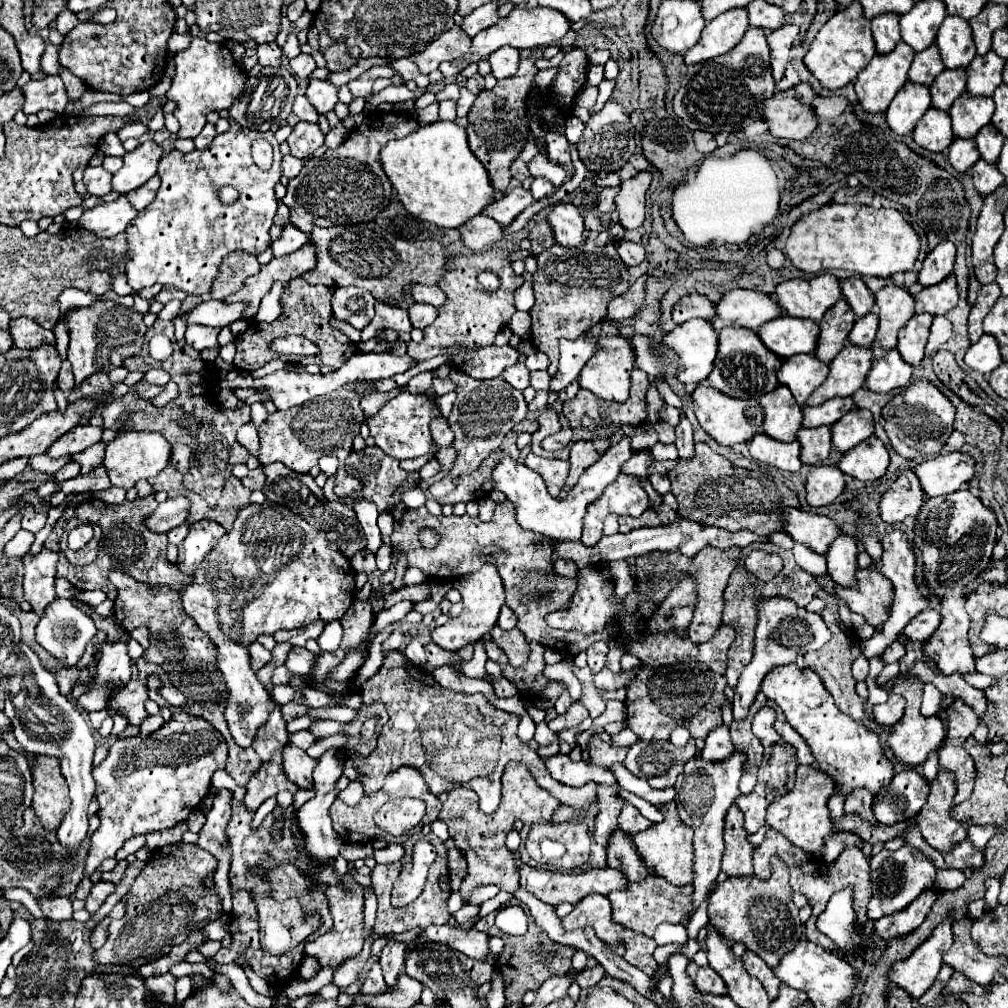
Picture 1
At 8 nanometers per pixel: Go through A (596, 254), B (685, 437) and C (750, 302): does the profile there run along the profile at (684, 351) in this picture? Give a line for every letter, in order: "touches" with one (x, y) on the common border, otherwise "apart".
A: apart
B: apart
C: touches (713, 327)

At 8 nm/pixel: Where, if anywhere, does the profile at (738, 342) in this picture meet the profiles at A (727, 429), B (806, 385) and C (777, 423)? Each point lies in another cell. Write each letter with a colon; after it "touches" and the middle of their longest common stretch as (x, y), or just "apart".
A: touches (728, 394)
B: touches (777, 372)
C: touches (769, 391)

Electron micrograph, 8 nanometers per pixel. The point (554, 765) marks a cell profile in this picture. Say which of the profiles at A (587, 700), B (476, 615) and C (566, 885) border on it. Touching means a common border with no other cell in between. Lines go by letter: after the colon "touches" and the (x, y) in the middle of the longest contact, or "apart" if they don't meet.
A: apart
B: apart
C: apart

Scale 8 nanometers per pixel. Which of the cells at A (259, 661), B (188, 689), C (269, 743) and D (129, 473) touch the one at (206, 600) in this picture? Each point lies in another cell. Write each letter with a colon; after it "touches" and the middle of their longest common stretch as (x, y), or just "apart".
A: touches (249, 656)
B: touches (217, 670)
C: touches (263, 725)
D: apart

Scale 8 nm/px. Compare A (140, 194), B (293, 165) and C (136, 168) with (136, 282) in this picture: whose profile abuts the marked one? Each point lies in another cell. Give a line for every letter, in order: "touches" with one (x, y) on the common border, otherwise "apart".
A: touches (156, 194)
B: touches (281, 166)
C: touches (157, 164)

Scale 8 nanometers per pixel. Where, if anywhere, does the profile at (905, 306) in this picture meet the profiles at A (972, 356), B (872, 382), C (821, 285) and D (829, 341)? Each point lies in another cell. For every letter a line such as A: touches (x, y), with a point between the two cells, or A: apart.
A: apart
B: touches (884, 354)
C: apart
D: apart

